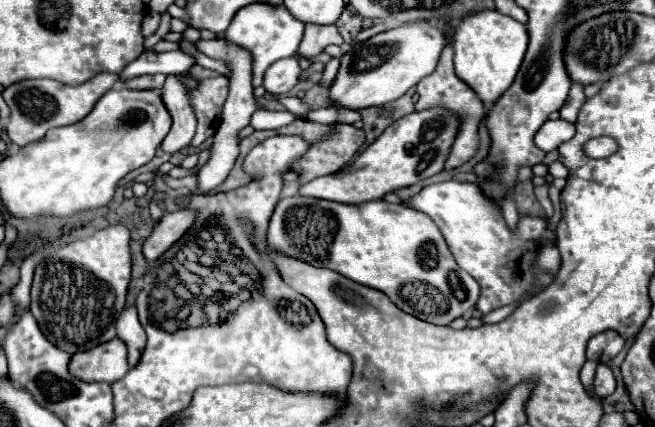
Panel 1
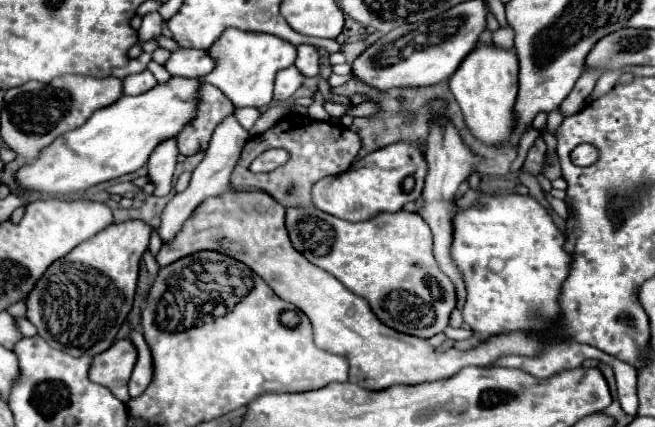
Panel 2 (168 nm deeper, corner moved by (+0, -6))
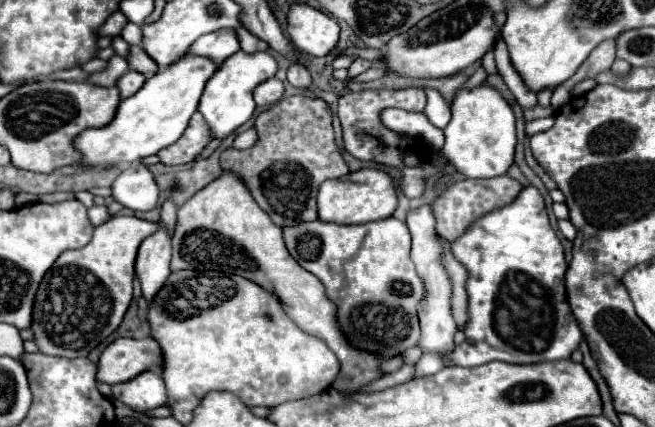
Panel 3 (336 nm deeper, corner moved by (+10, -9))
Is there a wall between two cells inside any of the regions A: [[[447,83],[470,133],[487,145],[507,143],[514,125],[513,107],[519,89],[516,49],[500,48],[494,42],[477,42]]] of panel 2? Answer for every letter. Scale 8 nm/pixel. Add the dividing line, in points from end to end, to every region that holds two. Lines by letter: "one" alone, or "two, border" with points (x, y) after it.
A: one

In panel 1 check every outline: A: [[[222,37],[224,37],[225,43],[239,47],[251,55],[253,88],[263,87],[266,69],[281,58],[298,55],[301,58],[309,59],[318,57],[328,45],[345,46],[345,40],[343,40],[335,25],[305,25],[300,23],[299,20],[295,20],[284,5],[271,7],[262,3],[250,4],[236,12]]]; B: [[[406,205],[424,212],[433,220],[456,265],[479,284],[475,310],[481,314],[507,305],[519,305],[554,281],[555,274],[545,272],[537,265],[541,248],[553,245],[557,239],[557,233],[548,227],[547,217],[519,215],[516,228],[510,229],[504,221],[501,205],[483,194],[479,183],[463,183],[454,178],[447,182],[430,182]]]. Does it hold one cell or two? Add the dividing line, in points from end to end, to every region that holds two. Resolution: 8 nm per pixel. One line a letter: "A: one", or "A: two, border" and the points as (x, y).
A: two, border (305, 25), (299, 46), (296, 49), (297, 54)
B: one

